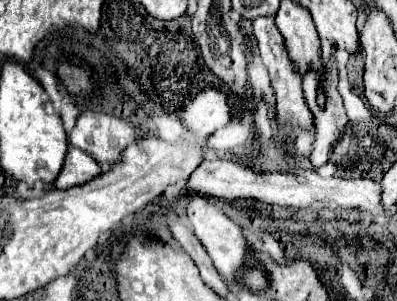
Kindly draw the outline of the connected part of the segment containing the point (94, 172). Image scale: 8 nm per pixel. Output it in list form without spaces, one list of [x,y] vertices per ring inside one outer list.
[[[70,147],[66,161],[64,161],[64,167],[62,167],[58,179],[54,181],[54,187],[56,189],[76,187],[76,185],[92,181],[100,173],[102,173],[102,169],[100,169],[100,163],[96,159],[92,159],[88,153],[80,151],[76,147]]]

